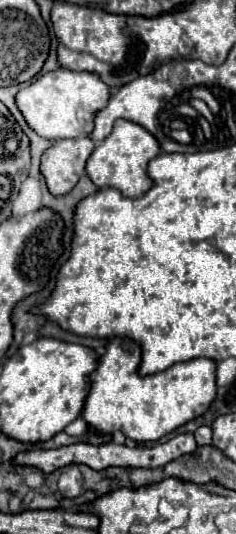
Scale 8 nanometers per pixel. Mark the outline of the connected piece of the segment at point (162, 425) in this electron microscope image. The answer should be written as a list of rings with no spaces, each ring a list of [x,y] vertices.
[[[113,338],[107,352],[99,360],[99,368],[91,376],[91,390],[85,400],[81,416],[89,426],[101,434],[113,434],[121,430],[135,442],[155,442],[175,428],[207,412],[211,400],[217,394],[215,366],[211,358],[193,358],[173,364],[171,368],[141,376],[141,346],[129,338]]]

